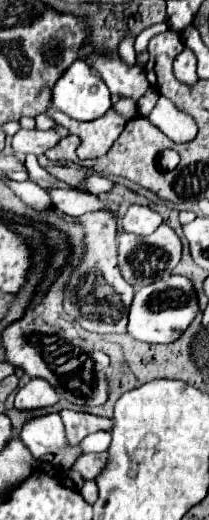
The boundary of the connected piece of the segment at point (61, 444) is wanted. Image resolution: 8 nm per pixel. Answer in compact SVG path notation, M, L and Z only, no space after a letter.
M48 414L42 418L34 418L24 424L22 442L34 454L34 458L42 458L44 454L52 454L58 460L60 470L70 470L76 456L82 456L80 444L70 446L64 438L64 424L58 414Z

